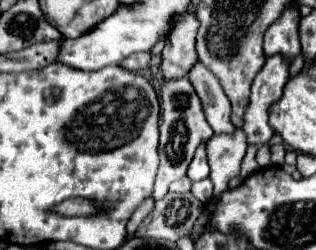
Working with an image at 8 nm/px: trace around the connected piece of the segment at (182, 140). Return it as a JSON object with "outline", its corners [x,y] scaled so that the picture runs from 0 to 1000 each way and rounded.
{"outline":[[[595,312],[513,320],[513,344],[500,360],[500,400],[506,400],[506,576],[500,576],[506,672],[500,672],[487,776],[481,776],[487,800],[506,800],[513,784],[532,776],[532,744],[589,696],[627,576],[665,560],[677,536],[665,496],[652,488],[639,416]]]}

